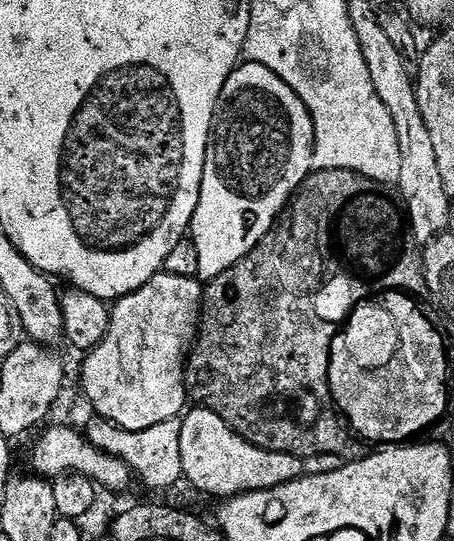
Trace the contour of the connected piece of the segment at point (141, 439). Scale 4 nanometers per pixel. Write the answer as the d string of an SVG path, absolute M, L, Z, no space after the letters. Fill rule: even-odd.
M94 418L87 428L84 428L84 435L92 446L96 446L101 452L107 452L117 460L127 464L131 473L138 476L150 488L170 488L177 480L183 479L182 463L180 462L180 430L182 429L181 419L160 422L160 426L152 426L148 430L133 432L117 428L108 420Z

